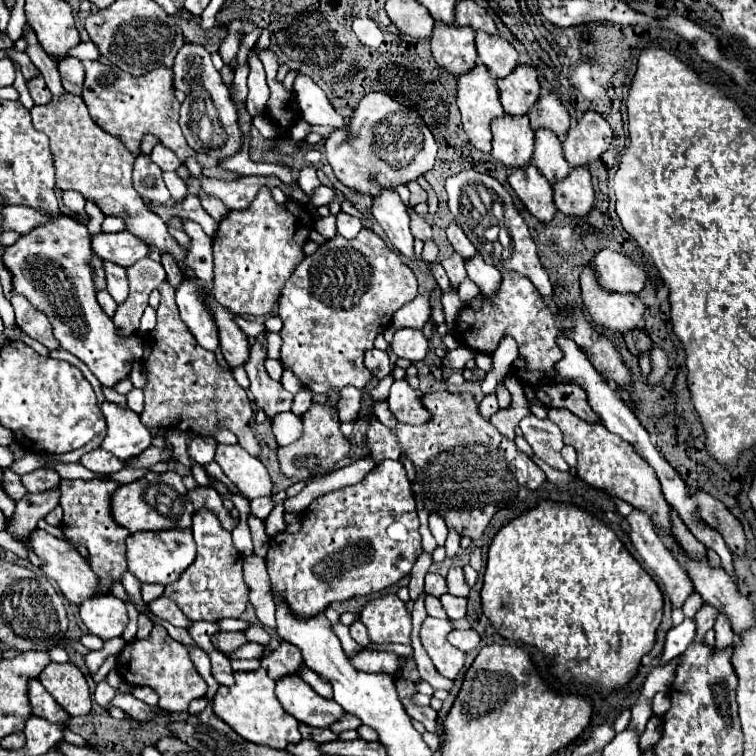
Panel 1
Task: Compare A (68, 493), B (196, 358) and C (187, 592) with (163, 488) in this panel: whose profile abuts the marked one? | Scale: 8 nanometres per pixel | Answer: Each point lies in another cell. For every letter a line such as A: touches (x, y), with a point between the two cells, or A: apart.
A: touches (114, 518)
B: apart
C: touches (191, 519)

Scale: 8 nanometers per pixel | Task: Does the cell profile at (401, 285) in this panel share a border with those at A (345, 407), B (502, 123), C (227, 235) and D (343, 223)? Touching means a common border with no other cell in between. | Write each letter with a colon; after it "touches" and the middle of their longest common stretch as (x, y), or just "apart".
A: touches (352, 386)
B: apart
C: touches (290, 277)
D: touches (352, 237)

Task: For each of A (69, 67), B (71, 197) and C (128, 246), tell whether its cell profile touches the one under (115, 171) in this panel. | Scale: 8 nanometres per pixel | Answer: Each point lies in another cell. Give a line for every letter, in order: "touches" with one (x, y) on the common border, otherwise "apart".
A: touches (74, 94)
B: touches (76, 191)
C: touches (138, 237)

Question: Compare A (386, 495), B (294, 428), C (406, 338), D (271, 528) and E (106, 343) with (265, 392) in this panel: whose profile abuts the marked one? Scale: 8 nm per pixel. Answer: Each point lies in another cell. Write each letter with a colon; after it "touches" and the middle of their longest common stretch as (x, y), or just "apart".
A: apart
B: touches (280, 412)
C: apart
D: apart
E: apart

